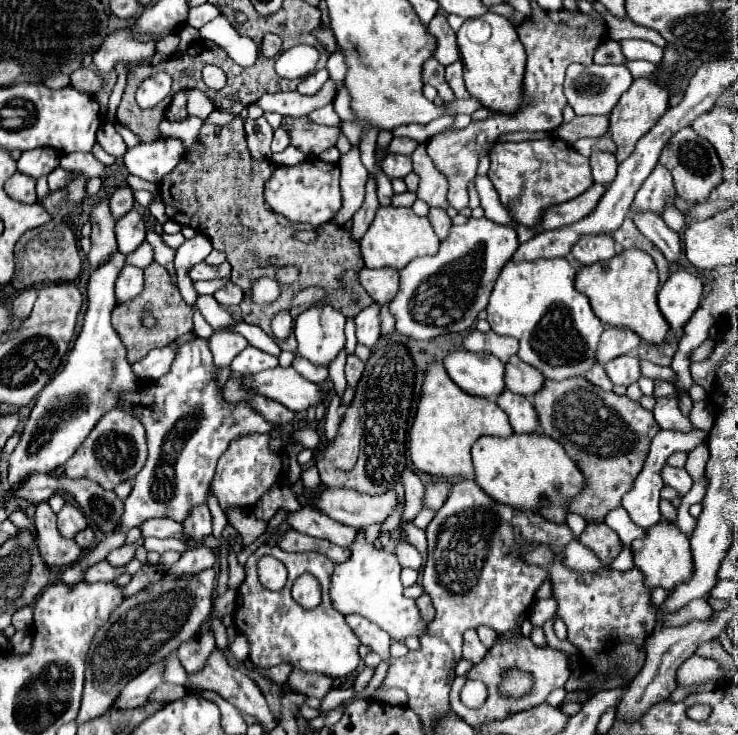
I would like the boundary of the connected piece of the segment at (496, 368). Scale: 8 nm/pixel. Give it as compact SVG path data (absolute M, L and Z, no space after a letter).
M453 351L445 357L445 371L473 397L495 401L505 391L505 365L487 353Z

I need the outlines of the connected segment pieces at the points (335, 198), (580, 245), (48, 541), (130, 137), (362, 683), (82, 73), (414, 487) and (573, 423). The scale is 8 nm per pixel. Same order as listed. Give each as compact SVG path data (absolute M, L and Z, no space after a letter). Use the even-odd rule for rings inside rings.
M317 157L295 167L275 167L271 177L265 181L265 205L295 223L309 223L319 227L335 217L341 209L341 189L339 189L339 167L325 163Z
M585 235L585 239L581 237L575 247L571 249L571 255L585 267L585 265L593 265L597 261L607 261L615 255L613 249L615 241L609 235Z
M47 503L37 505L35 513L35 527L37 527L37 541L41 549L41 557L49 567L69 567L81 555L81 547L77 547L75 539L65 539L57 531L57 517Z
M117 123L115 125L117 127L117 131L123 135L123 139L125 139L125 143L127 143L127 149L131 149L131 147L135 147L135 145L139 145L141 143L141 139L139 139L139 135L135 135L135 133L131 133L131 129L127 129L127 127L123 127L121 123Z
M364 666L361 670L362 671L357 674L353 684L353 689L357 691L357 693L367 686L374 674L375 668Z
M77 69L71 73L71 85L77 87L79 91L95 95L105 87L105 79L93 69Z
M409 469L400 478L405 491L405 509L401 519L412 521L423 507L424 485L419 476Z
M585 377L547 381L533 397L541 431L559 441L587 479L585 491L573 499L569 509L587 523L603 523L605 515L621 507L623 495L633 487L647 459L653 439L653 413L627 395L603 391Z

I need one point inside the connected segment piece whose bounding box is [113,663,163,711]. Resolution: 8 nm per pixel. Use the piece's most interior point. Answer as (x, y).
(135, 694)

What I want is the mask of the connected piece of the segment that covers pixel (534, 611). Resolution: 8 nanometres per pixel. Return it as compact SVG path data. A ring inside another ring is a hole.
M553 597L537 600L531 607L529 621L533 626L542 627L543 623L556 615L556 612L557 602Z

